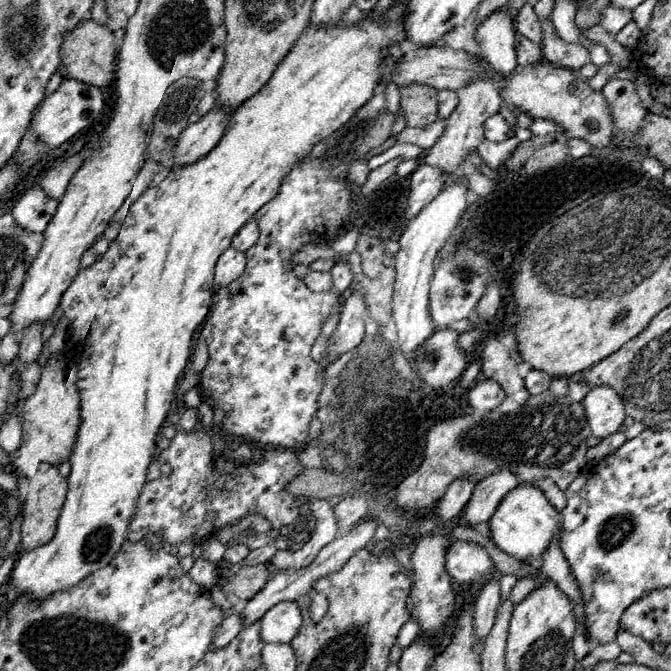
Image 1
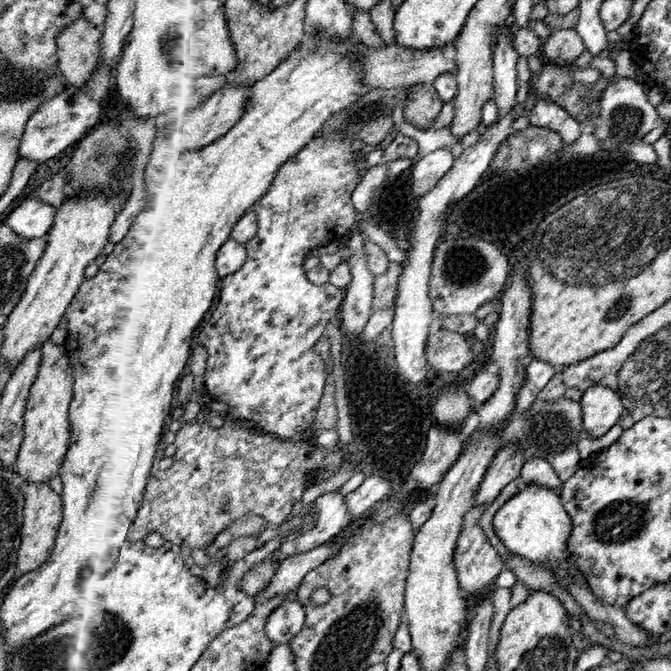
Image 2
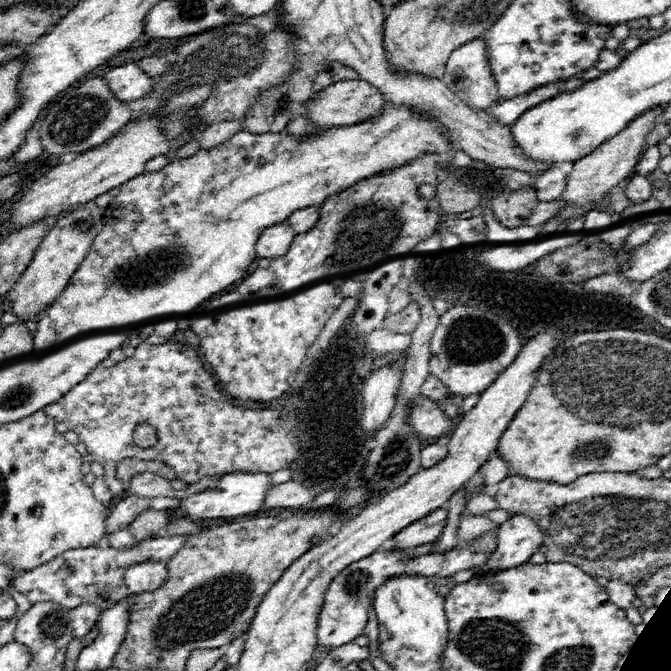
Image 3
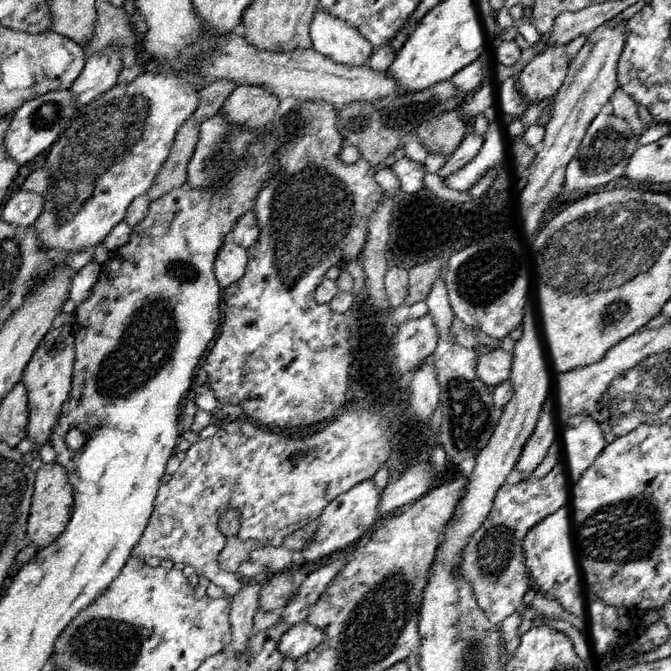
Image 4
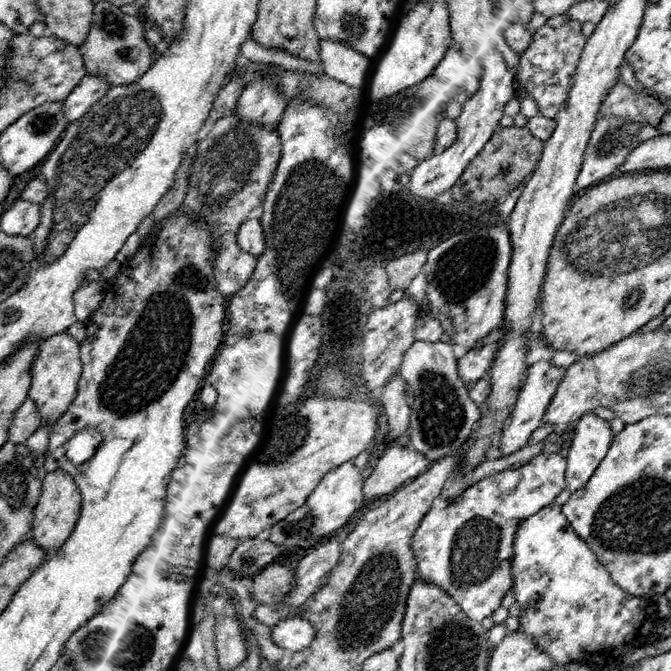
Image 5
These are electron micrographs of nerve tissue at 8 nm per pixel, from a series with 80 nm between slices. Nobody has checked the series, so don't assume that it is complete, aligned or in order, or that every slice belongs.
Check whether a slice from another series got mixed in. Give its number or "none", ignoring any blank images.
none

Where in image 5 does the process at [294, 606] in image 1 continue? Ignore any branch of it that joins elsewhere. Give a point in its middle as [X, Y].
[294, 634]

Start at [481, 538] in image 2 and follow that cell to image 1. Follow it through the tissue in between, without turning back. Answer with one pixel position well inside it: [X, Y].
[467, 564]

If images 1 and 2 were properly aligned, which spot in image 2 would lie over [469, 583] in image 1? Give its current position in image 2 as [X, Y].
[468, 576]

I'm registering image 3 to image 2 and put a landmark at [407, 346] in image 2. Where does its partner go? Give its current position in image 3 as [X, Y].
[382, 385]

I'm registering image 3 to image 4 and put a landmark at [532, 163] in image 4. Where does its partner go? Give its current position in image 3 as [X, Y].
[607, 272]

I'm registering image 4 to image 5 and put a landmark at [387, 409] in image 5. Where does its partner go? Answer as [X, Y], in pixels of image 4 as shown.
[416, 413]

